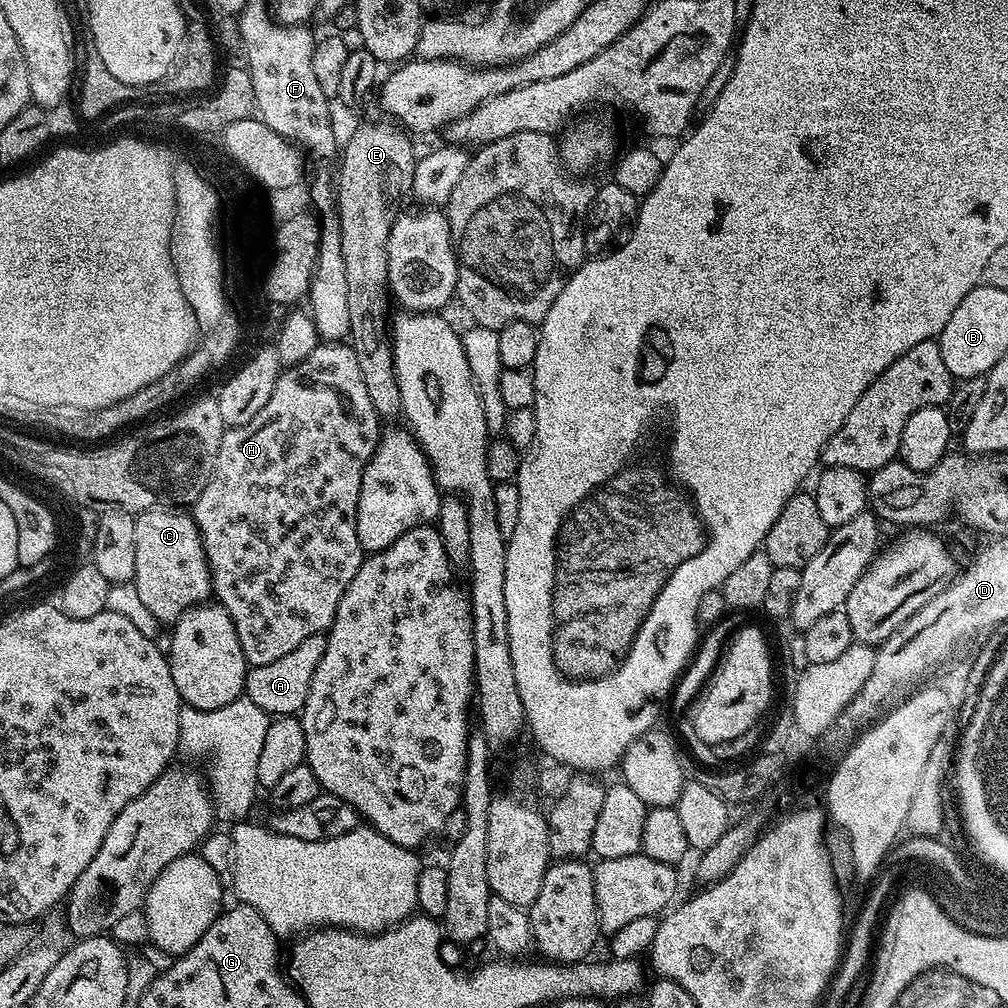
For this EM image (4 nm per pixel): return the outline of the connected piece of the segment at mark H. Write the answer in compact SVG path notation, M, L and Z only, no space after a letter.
M320 342L310 354L310 358L285 367L281 371L274 394L270 394L266 406L262 406L262 410L258 410L258 414L254 414L250 422L234 426L222 434L212 477L210 482L206 482L206 490L202 490L202 494L198 494L196 503L191 505L190 515L202 534L215 599L224 607L226 614L230 614L230 622L234 622L234 630L238 630L238 642L242 642L242 654L248 659L249 665L266 666L266 662L283 658L301 642L306 642L306 638L327 633L328 627L334 622L338 602L342 602L346 586L354 582L354 574L359 570L360 563L364 561L366 555L356 533L356 507L364 466L368 462L370 450L375 449L380 443L382 435L380 424L382 417L374 410L370 394L366 394L366 382L362 378L362 370L358 370L358 358L351 343Z

